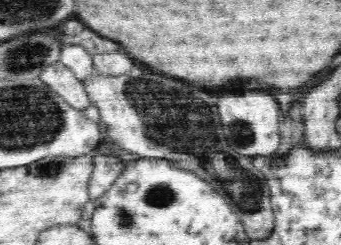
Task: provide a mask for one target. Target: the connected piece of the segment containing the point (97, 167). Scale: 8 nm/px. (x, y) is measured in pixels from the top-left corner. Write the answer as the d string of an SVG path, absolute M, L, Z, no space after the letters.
M99 120L99 126L102 133L102 140L93 151L94 172L91 176L91 181L87 192L94 200L99 198L104 192L115 183L115 180L121 176L121 172L125 170L125 162L121 162L118 156L112 154L104 154L107 150L115 150L117 145L109 139L107 135L107 126Z

